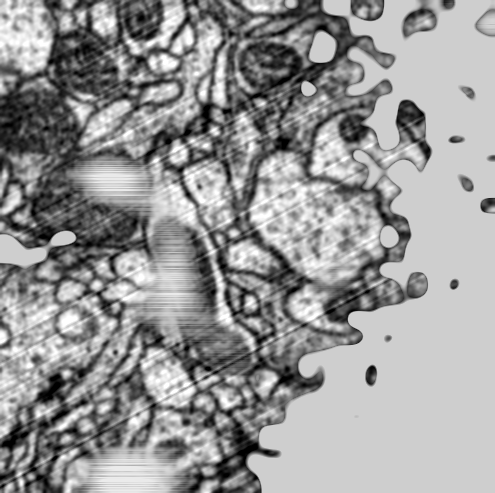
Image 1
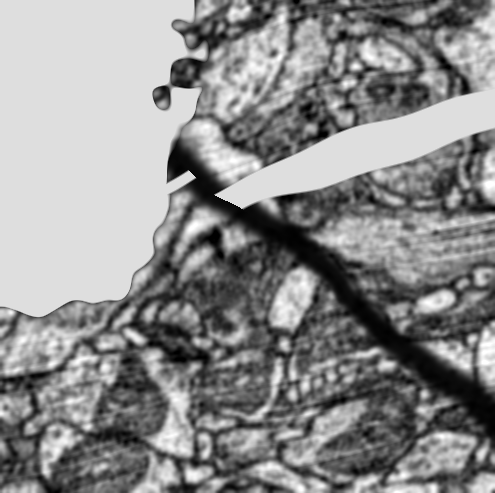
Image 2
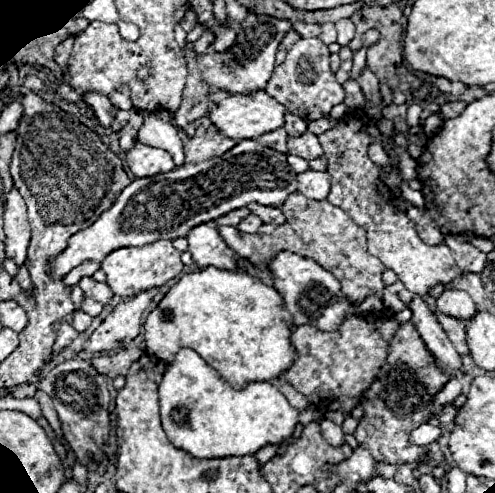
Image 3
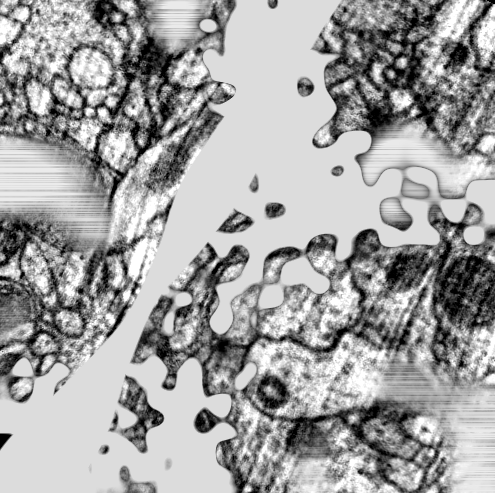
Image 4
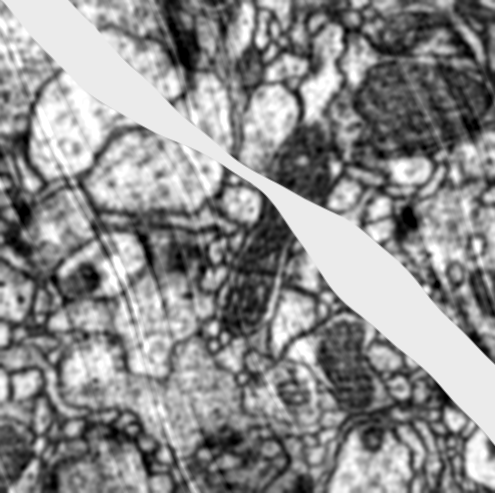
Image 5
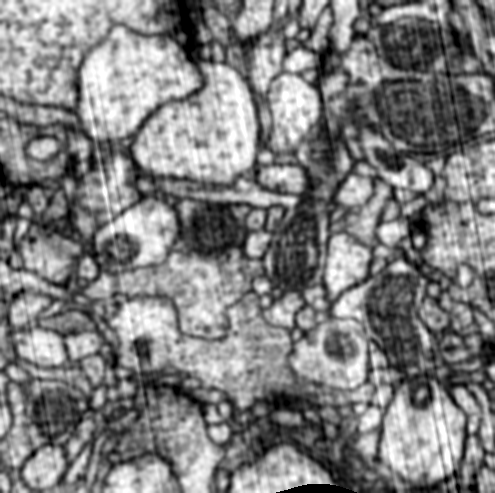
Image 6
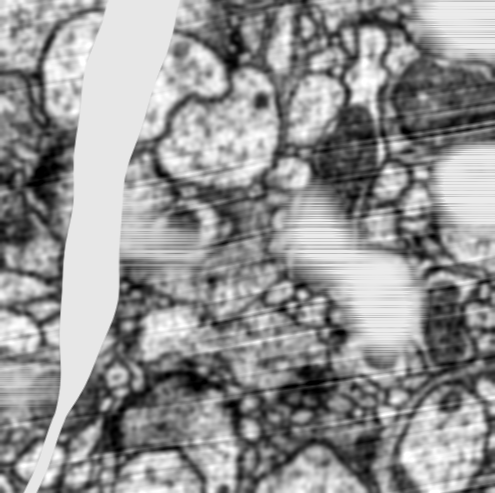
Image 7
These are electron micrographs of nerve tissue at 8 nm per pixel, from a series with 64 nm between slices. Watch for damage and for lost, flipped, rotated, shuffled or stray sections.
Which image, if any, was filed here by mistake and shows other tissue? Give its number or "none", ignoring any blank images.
2

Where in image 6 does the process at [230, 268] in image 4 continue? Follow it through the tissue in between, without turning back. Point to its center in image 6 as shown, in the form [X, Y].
[214, 136]

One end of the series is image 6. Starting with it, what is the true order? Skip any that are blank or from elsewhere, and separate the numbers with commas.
6, 5, 7, 3, 1, 4

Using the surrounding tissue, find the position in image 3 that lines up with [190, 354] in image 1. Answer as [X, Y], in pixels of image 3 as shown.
[249, 144]

